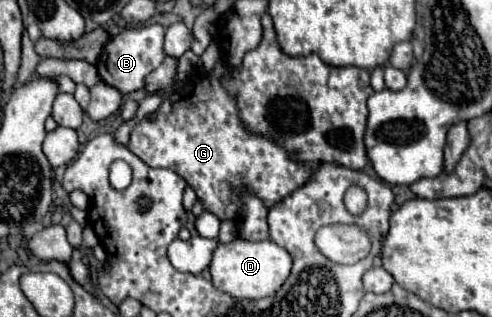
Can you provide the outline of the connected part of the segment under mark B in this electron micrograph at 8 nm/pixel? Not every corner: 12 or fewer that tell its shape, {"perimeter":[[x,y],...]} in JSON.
{"perimeter":[[164,27],[124,29],[98,57],[122,95],[144,89],[164,59]]}

